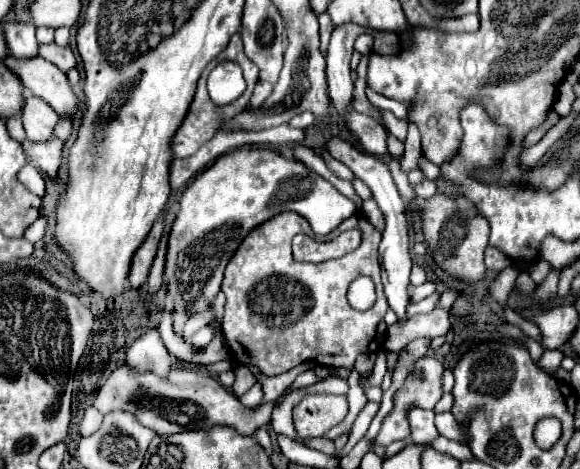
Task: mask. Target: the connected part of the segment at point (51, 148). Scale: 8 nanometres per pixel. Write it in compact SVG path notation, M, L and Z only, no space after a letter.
M55 137L47 143L25 141L23 147L25 147L25 153L27 153L27 159L37 169L41 169L51 181L57 181L57 171L59 171L59 165L61 165L61 151L63 151L65 143Z

